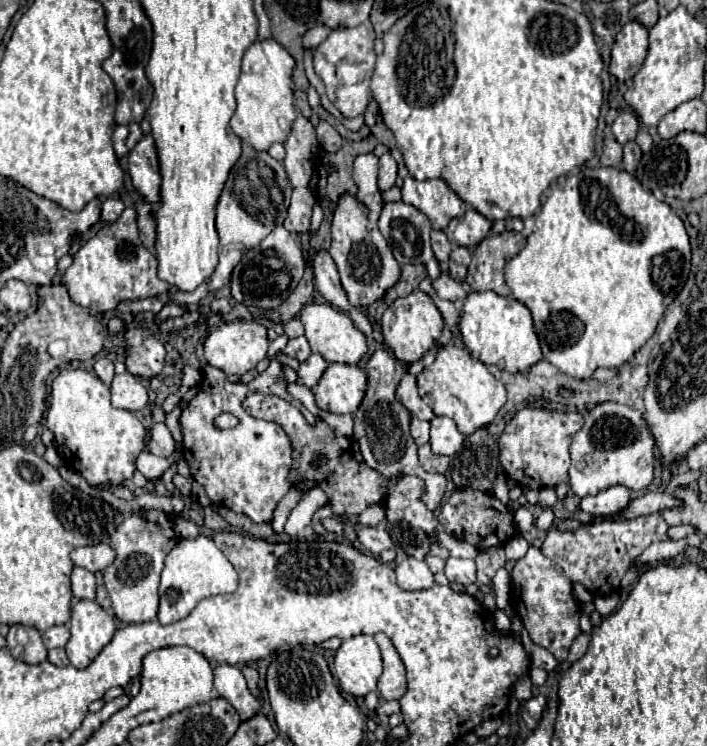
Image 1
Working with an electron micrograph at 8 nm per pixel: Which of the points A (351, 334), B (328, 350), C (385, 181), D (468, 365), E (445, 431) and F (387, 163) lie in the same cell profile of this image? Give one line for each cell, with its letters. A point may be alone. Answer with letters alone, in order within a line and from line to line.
A B
C F
D
E

